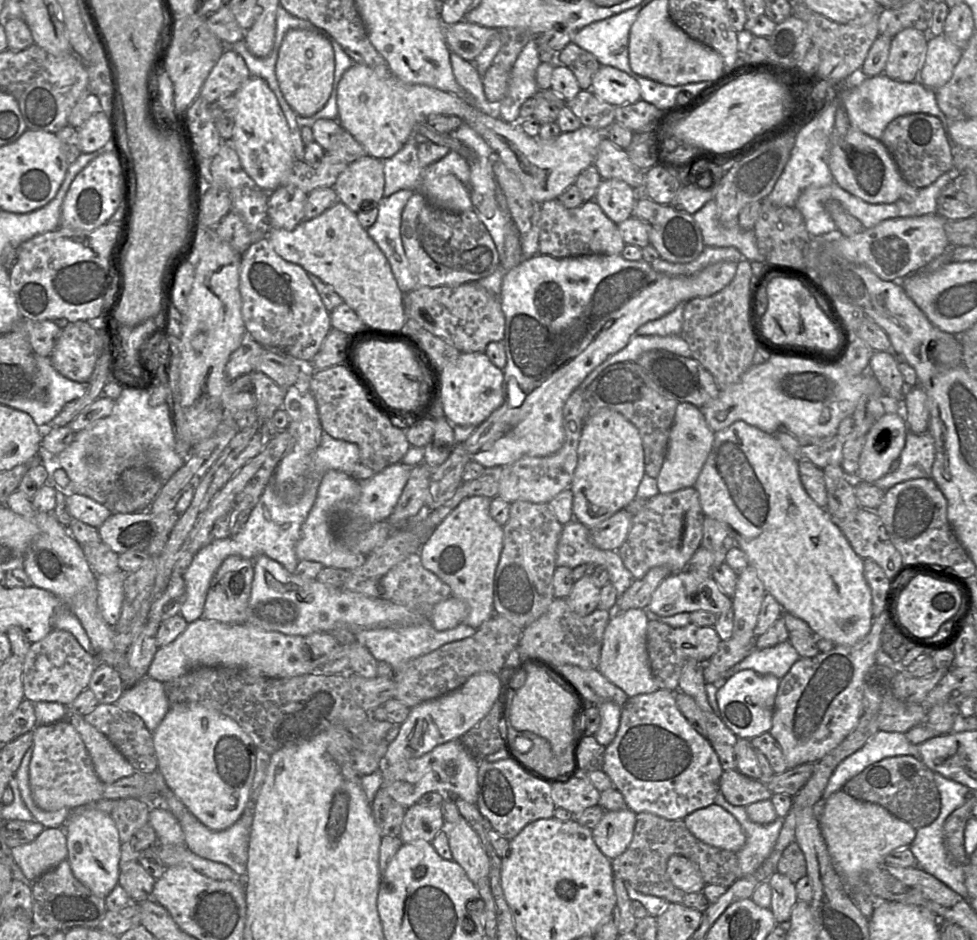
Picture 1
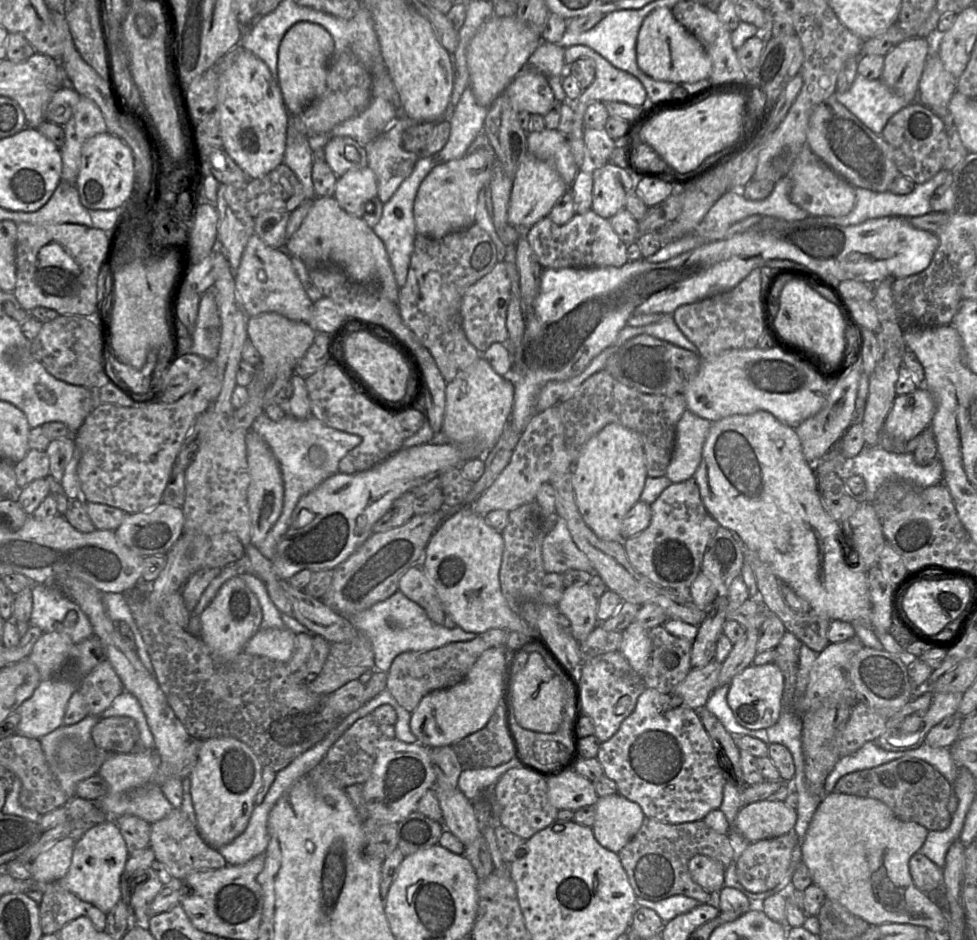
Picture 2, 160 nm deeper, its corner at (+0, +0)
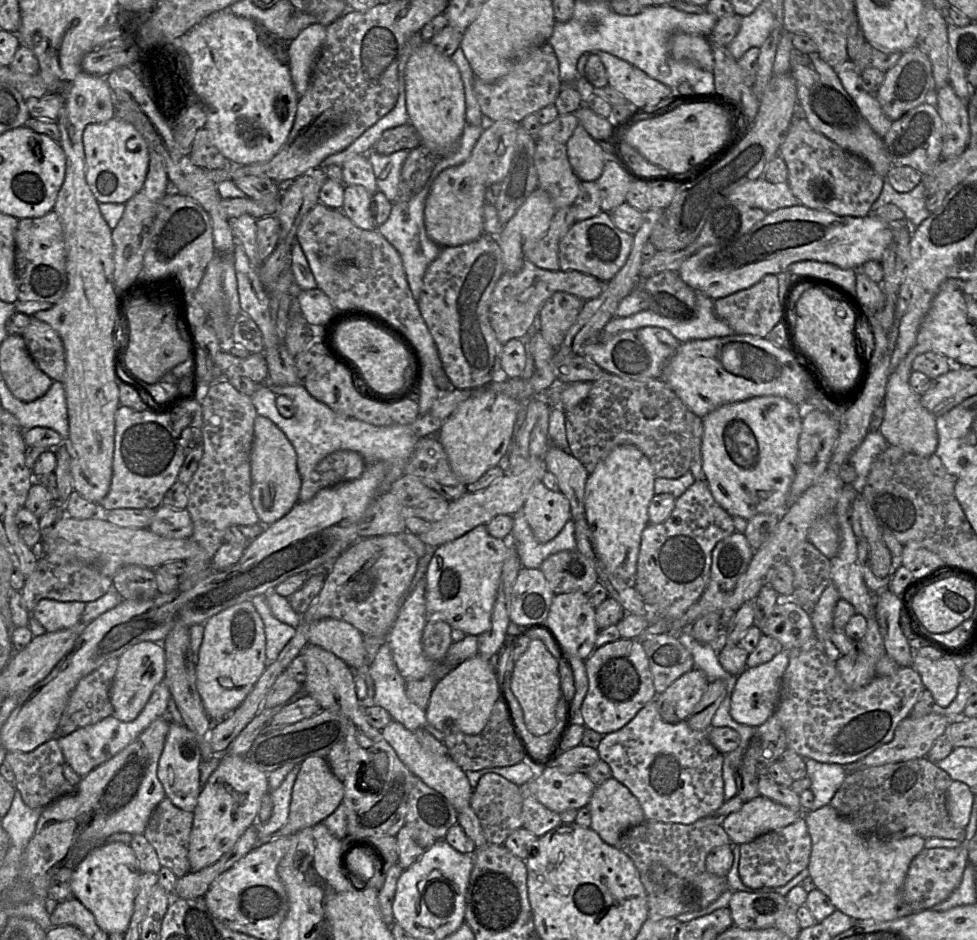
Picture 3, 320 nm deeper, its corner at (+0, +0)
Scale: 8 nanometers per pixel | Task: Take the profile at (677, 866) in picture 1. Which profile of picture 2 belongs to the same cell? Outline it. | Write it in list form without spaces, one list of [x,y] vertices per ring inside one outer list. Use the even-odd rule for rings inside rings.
[[[704,855],[694,856],[688,863],[693,881],[711,894],[717,894],[723,887],[726,868],[717,860]]]

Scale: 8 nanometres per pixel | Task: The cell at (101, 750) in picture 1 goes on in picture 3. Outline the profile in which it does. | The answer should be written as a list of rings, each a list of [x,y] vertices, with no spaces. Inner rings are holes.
[[[167,716],[154,720],[132,743],[82,777],[73,793],[57,798],[42,810],[35,833],[26,847],[34,897],[47,898],[48,887],[55,872],[62,867],[74,870],[91,849],[104,843],[111,835],[120,832],[131,835],[144,833],[155,808],[166,798],[157,770],[169,725]]]

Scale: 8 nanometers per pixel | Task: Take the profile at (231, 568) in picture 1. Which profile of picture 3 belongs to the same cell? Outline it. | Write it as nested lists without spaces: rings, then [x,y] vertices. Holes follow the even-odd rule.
[[[252,601],[234,604],[206,620],[202,643],[195,658],[196,688],[204,710],[213,723],[228,717],[250,692],[268,664],[265,647],[264,624]]]

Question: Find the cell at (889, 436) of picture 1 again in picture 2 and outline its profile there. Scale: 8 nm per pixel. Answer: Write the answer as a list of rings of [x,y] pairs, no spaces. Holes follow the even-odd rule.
[[[920,386],[910,394],[896,396],[882,431],[909,442],[930,427],[935,409],[932,394]]]

